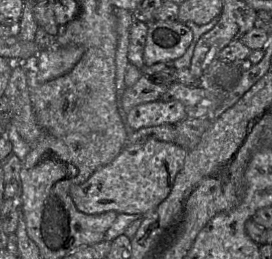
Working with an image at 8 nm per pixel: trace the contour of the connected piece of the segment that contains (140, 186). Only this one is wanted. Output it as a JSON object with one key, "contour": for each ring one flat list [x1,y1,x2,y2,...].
{"contour":[[153,138,127,143,111,163,97,169,84,183,72,185,70,196,77,209,86,214,115,211,143,217,168,197,177,174,184,166,187,153,188,150,175,142]]}

